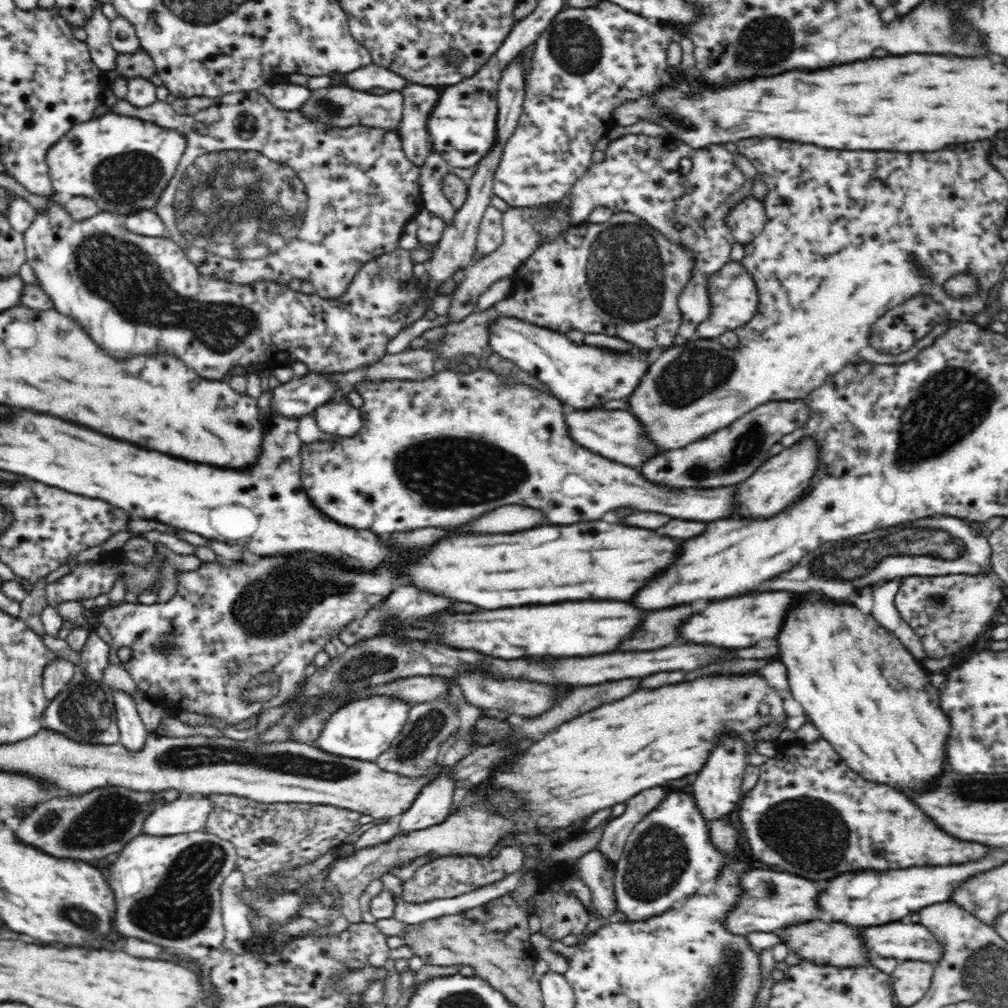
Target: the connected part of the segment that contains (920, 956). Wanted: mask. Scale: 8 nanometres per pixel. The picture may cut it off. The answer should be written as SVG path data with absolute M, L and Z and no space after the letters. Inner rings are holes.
M890 922L884 926L860 928L864 946L884 958L896 958L899 962L913 960L937 964L942 947L922 924Z

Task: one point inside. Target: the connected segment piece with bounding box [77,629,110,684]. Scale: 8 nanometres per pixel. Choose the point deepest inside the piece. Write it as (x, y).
(95, 657)

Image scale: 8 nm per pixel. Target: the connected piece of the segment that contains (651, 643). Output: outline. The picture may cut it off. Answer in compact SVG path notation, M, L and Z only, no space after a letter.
M670 608L664 612L646 612L640 630L624 640L618 650L634 652L634 650L654 650L676 642L676 628L680 628L680 620L694 614L694 608Z

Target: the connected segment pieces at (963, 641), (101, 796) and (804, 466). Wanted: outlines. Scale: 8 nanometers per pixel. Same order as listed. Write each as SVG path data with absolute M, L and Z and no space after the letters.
M992 569L977 575L908 576L902 577L901 582L895 596L895 607L899 616L920 637L926 655L932 659L948 657L976 640L994 620L994 614L1000 608L999 602L1004 598L1000 589L1003 582Z
M109 786L92 790L84 796L52 798L20 822L16 838L24 844L34 844L38 850L56 858L87 863L100 860L113 852L119 853L127 842L142 833L142 818L158 807L160 801L166 804L184 796L184 792L177 790L137 793L128 788Z
M803 438L789 448L782 449L776 456L766 459L754 474L751 474L746 480L739 482L735 490L733 500L735 500L735 511L730 518L770 518L780 514L788 504L794 502L810 486L811 478L816 476L818 470L817 464L817 444L814 438Z

